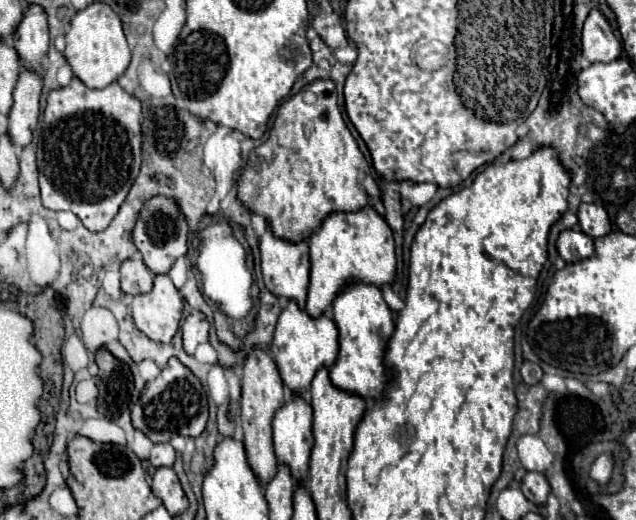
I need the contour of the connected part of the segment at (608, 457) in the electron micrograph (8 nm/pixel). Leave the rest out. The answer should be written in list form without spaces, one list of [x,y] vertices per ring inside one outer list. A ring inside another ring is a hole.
[[[602,454],[596,458],[596,462],[592,464],[592,470],[590,470],[590,476],[600,484],[600,488],[604,488],[610,478],[612,478],[612,470],[614,470],[614,460],[612,460],[612,454]]]

